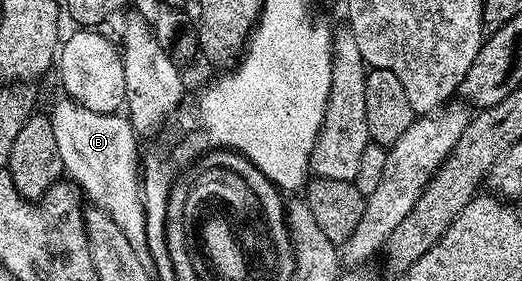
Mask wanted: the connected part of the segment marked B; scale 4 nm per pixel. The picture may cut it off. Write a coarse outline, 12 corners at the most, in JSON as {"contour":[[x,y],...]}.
{"contour":[[70,97],[48,116],[65,176],[145,254],[139,134]]}

